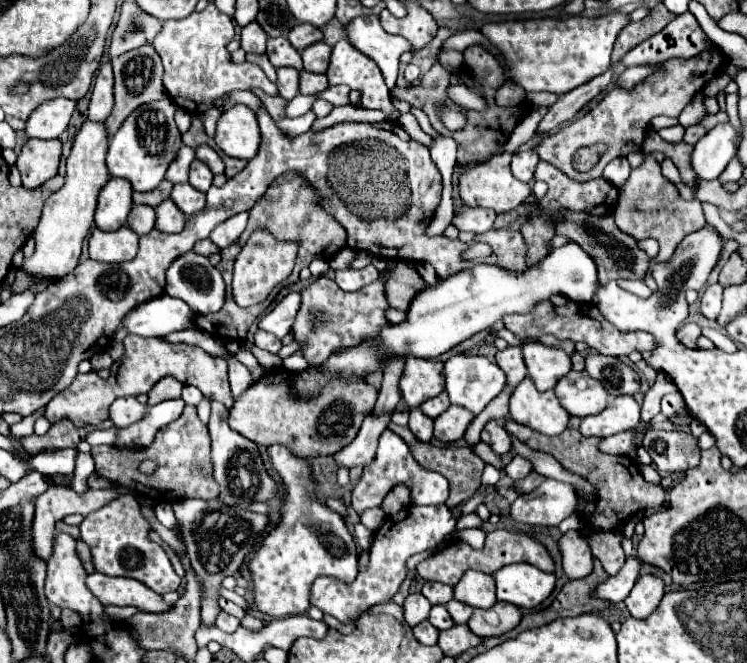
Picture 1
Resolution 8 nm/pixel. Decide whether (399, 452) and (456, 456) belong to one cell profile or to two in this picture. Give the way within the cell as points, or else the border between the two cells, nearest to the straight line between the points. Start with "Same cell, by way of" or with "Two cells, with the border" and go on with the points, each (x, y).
Two cells, with the border (388, 428), (407, 443), (413, 457), (425, 469), (428, 469), (429, 473), (440, 473), (448, 479), (450, 491), (448, 501), (445, 501), (445, 504)

